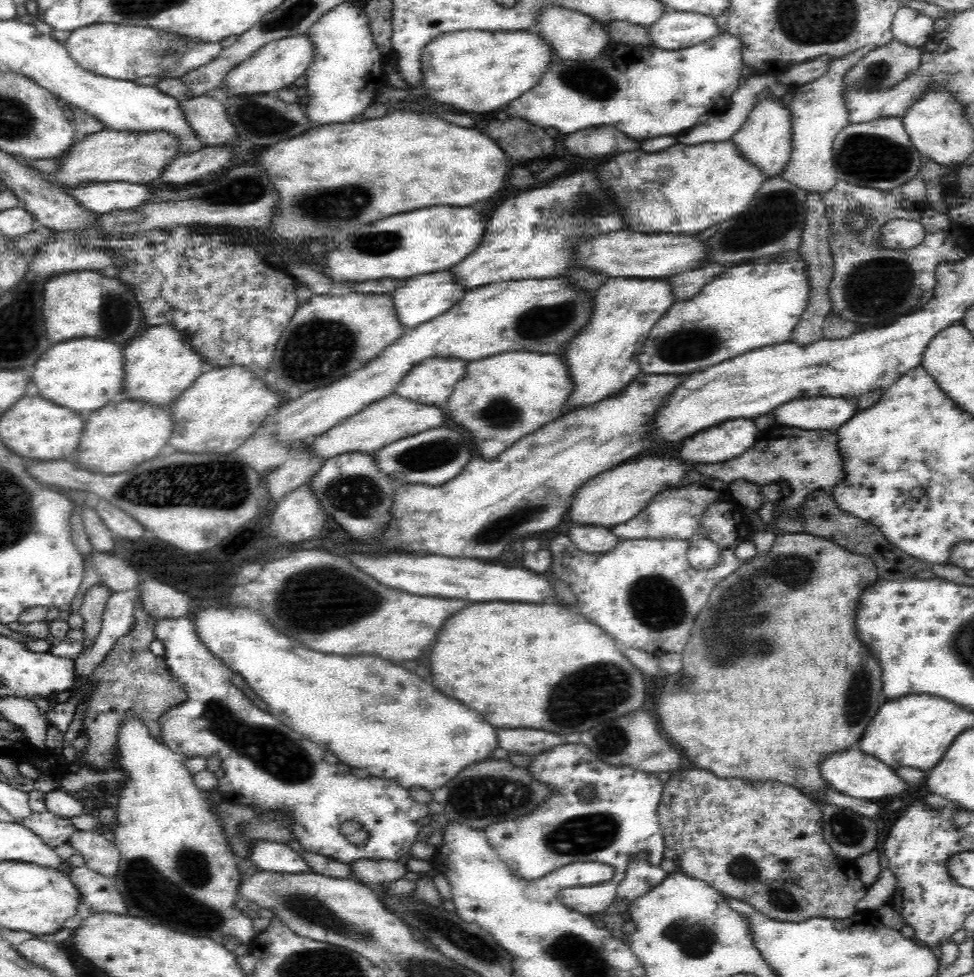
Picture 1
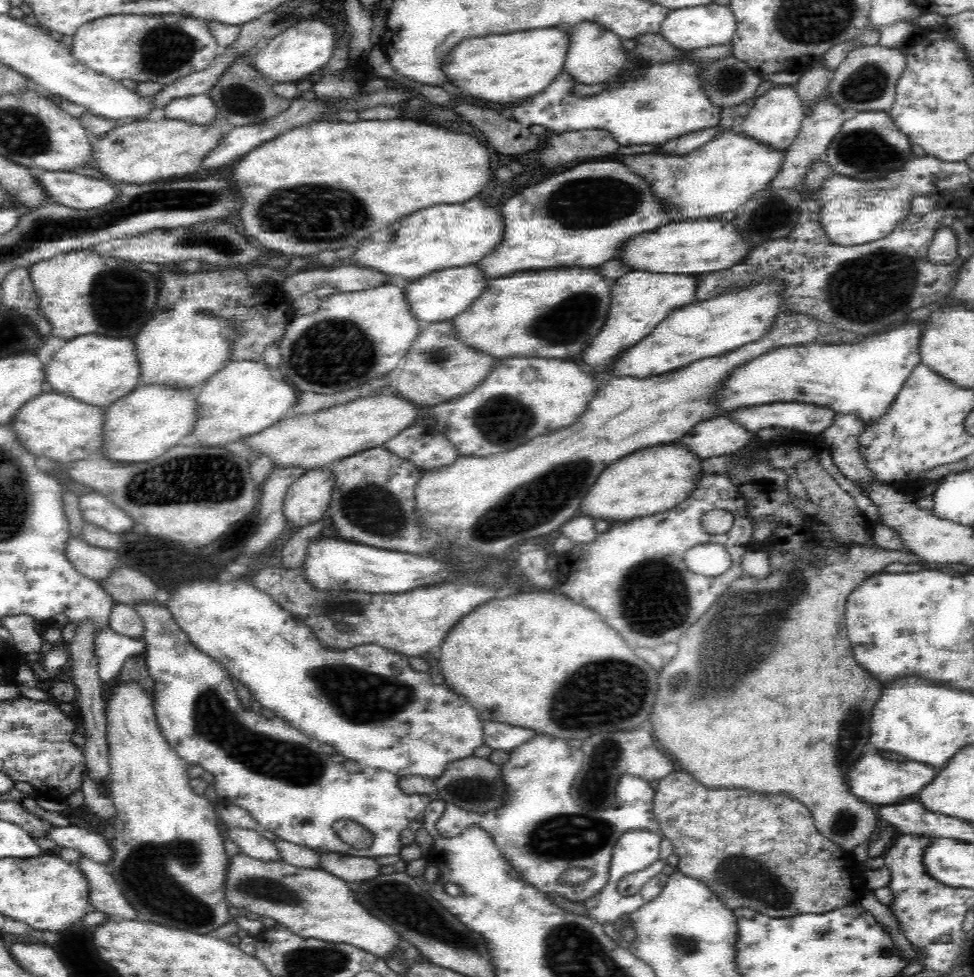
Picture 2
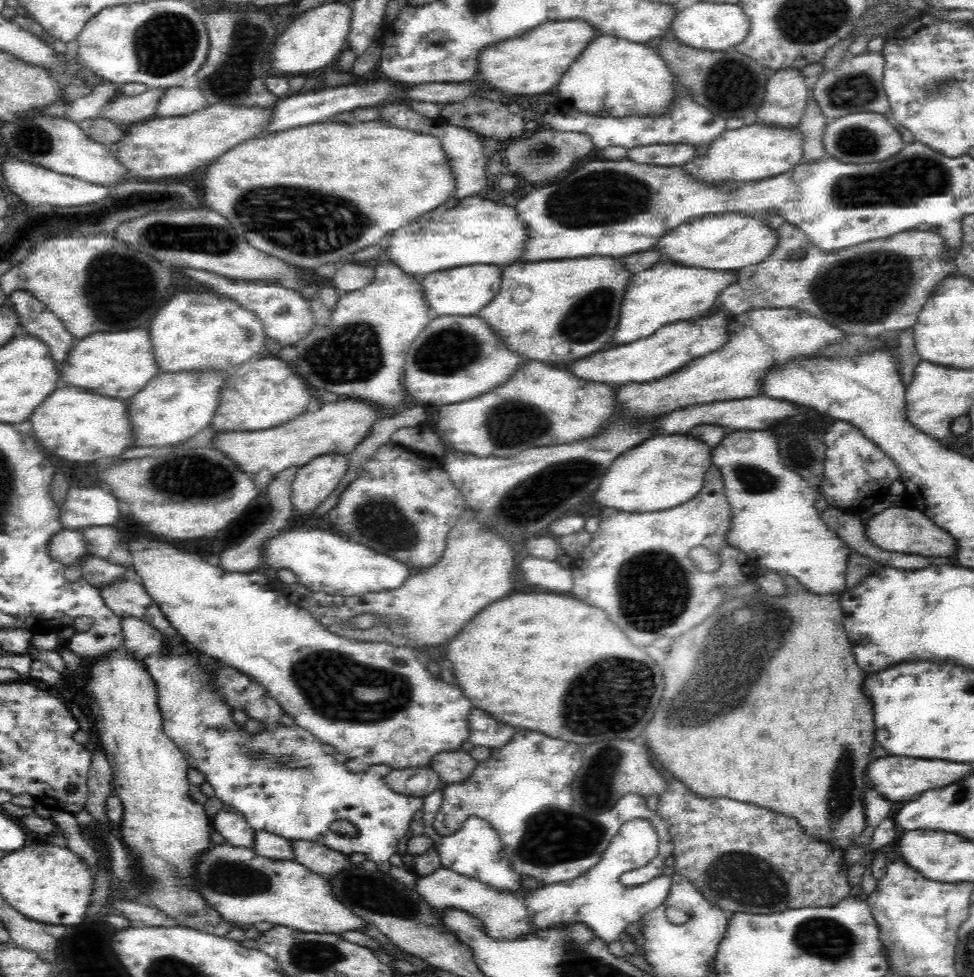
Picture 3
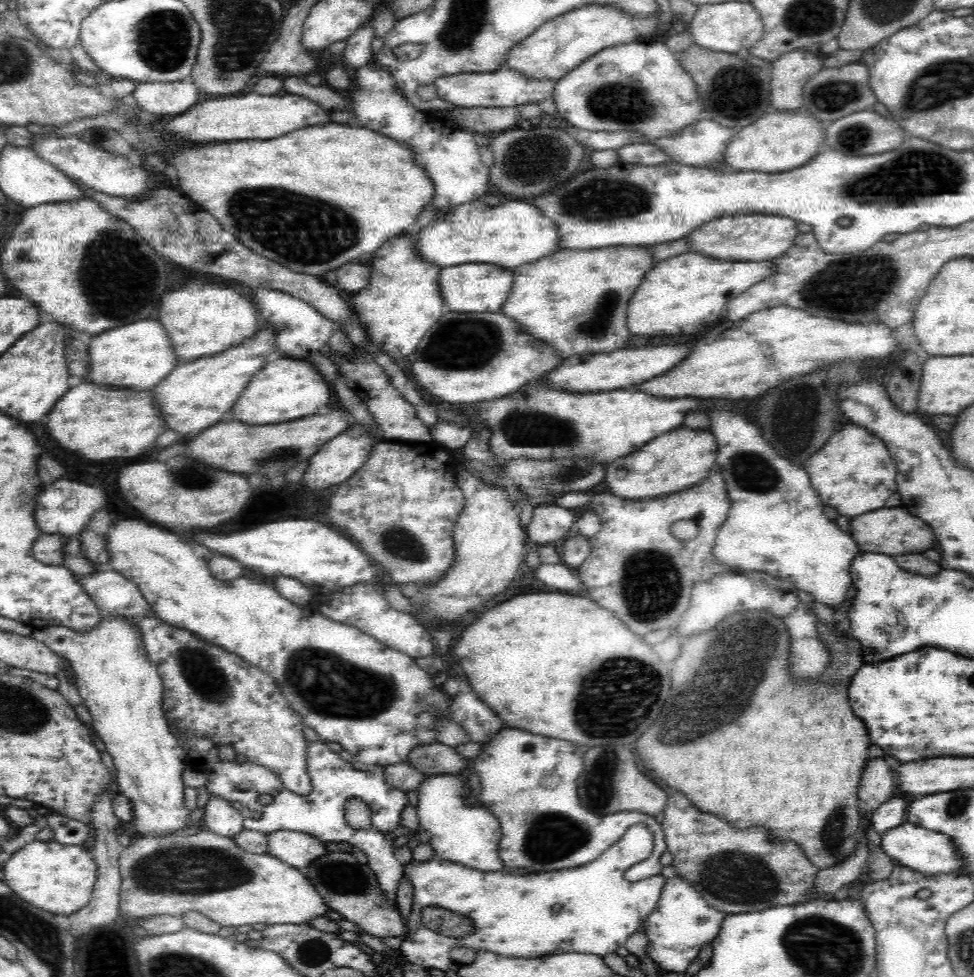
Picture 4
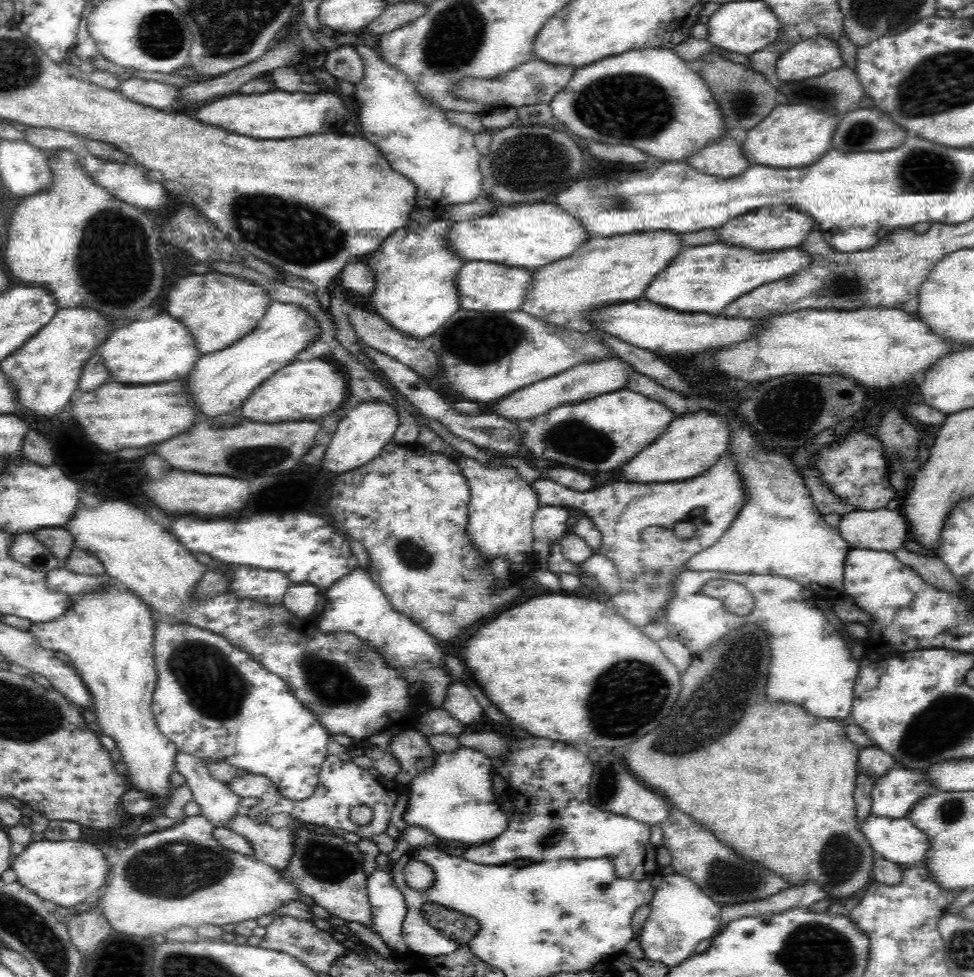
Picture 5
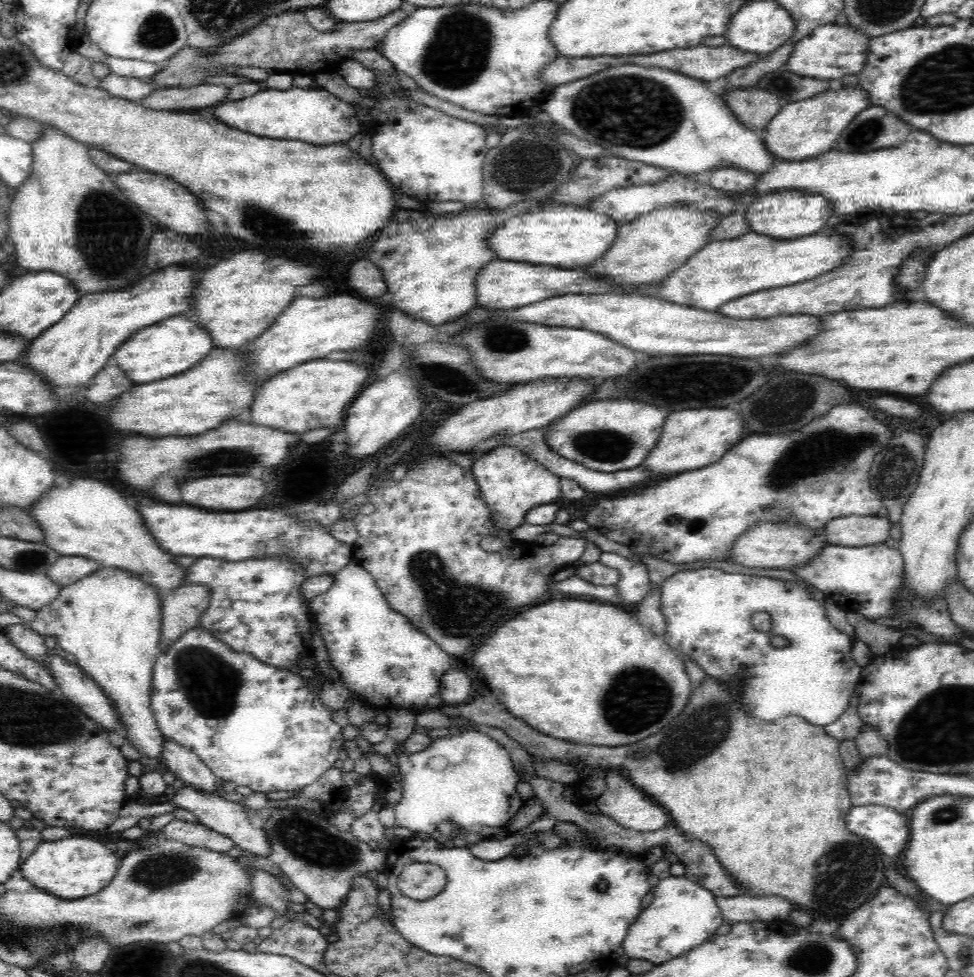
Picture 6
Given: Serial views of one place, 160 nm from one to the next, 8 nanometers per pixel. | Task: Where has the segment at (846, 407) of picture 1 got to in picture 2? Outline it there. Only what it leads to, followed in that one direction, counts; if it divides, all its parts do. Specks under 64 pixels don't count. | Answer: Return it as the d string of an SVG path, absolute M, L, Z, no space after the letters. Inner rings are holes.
M774 402L769 405L758 405L752 408L733 409L724 413L750 433L759 432L762 428L780 426L790 430L802 430L820 434L827 426L833 424L836 412L830 407L798 402Z

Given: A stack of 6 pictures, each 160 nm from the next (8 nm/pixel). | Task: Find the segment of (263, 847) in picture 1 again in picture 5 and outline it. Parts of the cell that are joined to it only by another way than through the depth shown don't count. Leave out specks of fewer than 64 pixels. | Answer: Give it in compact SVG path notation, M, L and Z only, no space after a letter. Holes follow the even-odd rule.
M178 751L174 756L174 769L186 779L185 784L192 791L192 800L215 827L224 827L236 814L243 798L232 792L226 783L216 780L204 760Z

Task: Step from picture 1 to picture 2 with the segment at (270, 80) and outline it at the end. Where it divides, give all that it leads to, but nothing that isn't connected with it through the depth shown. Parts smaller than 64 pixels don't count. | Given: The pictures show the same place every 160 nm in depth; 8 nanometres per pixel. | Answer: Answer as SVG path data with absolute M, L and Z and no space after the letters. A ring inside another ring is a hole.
M315 16L282 30L259 46L251 58L252 65L260 74L274 78L276 82L296 82L314 74L330 60L336 37L334 25Z

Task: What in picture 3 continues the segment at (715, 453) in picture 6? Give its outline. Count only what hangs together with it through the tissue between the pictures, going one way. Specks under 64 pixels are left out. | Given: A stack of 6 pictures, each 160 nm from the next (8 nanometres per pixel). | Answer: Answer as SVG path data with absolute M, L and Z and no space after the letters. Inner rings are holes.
M658 435L648 442L642 441L640 446L629 448L614 460L603 476L594 500L600 506L614 508L623 513L656 512L680 506L694 498L703 488L706 472L713 465L711 460L711 448L705 442L698 442L692 436Z

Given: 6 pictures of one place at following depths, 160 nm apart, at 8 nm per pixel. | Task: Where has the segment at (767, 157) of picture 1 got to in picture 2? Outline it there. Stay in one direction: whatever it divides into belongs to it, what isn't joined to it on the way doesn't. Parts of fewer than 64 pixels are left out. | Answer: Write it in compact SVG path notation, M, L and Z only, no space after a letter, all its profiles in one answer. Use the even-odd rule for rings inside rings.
M776 84L756 99L754 107L739 130L771 149L785 151L796 140L804 118L805 110L796 87L790 84Z

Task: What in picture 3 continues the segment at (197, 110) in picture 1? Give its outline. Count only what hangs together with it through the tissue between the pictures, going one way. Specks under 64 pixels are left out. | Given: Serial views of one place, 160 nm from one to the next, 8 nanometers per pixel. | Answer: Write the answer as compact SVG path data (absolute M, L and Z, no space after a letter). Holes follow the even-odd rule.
M170 86L164 88L158 106L155 106L155 117L182 117L197 112L207 105L208 102L198 87Z

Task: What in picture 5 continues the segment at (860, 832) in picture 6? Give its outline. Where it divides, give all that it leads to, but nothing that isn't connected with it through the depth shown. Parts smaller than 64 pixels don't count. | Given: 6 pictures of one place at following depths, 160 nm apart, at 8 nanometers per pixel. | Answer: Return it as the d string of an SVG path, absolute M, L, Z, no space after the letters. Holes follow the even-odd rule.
M868 814L859 828L878 856L900 866L920 865L929 850L929 838L910 819Z

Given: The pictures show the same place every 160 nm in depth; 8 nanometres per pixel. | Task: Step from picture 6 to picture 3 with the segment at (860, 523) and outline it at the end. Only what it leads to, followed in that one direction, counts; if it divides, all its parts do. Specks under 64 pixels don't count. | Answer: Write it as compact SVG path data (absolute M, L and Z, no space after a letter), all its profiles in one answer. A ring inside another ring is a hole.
M906 506L886 507L880 513L864 520L865 534L868 540L882 550L920 556L952 556L957 552L957 539L949 532L938 527L919 510Z

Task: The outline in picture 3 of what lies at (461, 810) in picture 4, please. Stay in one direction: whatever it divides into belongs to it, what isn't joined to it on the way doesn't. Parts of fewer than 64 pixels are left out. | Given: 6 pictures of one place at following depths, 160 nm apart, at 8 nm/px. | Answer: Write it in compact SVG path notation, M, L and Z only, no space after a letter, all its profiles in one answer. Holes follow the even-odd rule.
M436 788L428 796L422 798L423 818L420 822L425 828L425 835L432 839L433 848L438 852L441 866L454 870L463 877L477 878L484 885L495 889L495 892L508 893L522 890L520 876L512 872L508 860L502 856L503 850L499 834L491 827L491 824L478 818L469 816L464 820L462 828L454 834L442 836L434 828L433 822L443 803L443 789Z

